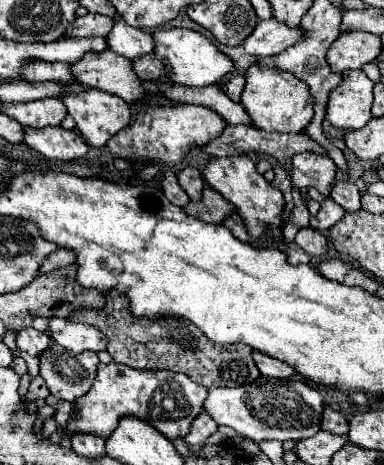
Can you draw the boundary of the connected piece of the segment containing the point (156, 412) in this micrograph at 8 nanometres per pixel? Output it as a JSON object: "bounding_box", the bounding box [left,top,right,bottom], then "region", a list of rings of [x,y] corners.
{"bounding_box":[68,361,208,439],"region":[[[116,361],[108,365],[100,363],[98,377],[92,389],[84,397],[76,399],[74,403],[74,413],[78,415],[78,419],[70,417],[68,437],[72,433],[84,431],[84,433],[96,433],[106,439],[116,429],[120,417],[124,415],[134,415],[150,423],[168,439],[184,437],[190,431],[192,421],[200,415],[202,403],[206,397],[208,397],[208,389],[194,383],[184,373],[174,373],[166,369],[164,371],[152,371],[152,369],[140,371],[128,365],[120,365]]]}

